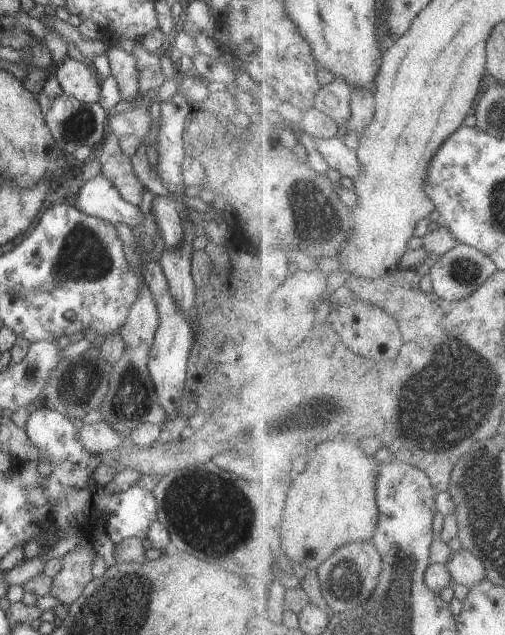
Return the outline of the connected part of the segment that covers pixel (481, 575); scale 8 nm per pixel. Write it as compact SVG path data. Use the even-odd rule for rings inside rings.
M465 548L459 552L453 552L447 565L451 569L455 583L464 584L469 588L480 585L488 578L485 561Z

